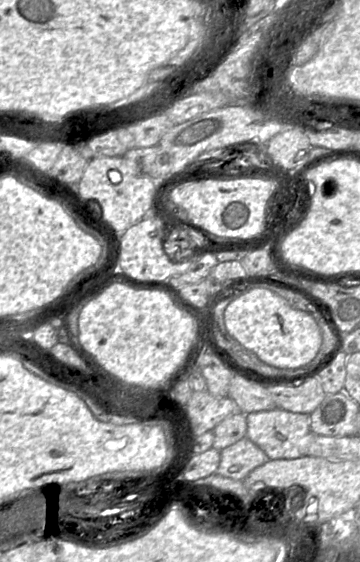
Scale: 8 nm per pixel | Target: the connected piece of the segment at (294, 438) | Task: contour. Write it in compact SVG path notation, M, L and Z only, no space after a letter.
M281 408L246 414L246 437L256 444L269 458L296 459L307 456L307 449L313 438L310 429L310 414L295 413Z

